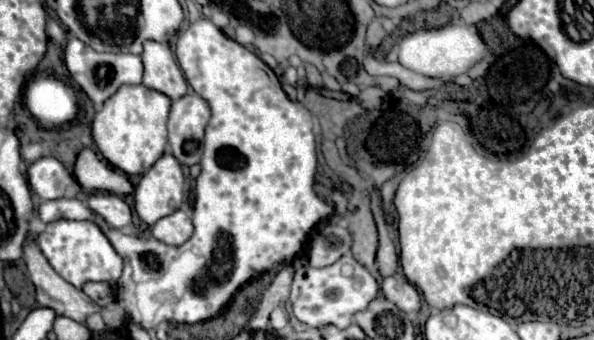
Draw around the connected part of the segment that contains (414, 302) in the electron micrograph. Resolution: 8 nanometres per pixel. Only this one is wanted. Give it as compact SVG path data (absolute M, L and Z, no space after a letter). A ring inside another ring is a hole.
M396 273L382 281L382 295L408 315L418 313L422 309L420 293L408 283L408 279L402 273Z

